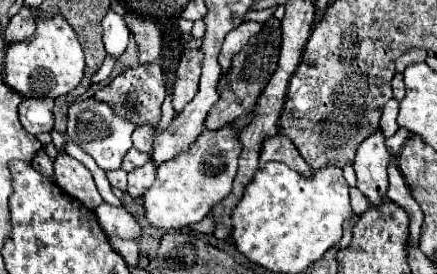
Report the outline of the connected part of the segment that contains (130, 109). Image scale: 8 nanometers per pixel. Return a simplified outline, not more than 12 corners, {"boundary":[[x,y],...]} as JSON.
{"boundary":[[158,64],[118,74],[94,94],[134,124],[156,128],[166,98]]}

